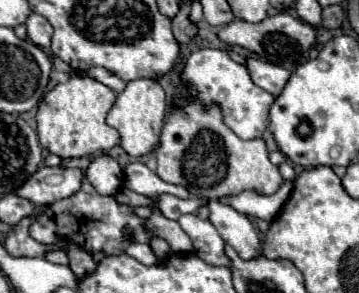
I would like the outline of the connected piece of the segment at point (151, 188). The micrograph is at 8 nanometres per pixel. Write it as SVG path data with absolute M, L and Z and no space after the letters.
M130 163L124 169L124 187L132 189L136 193L148 195L148 197L158 197L160 193L172 193L180 199L188 199L190 191L186 187L174 185L174 183L166 183L162 181L154 171L150 171L144 163Z

